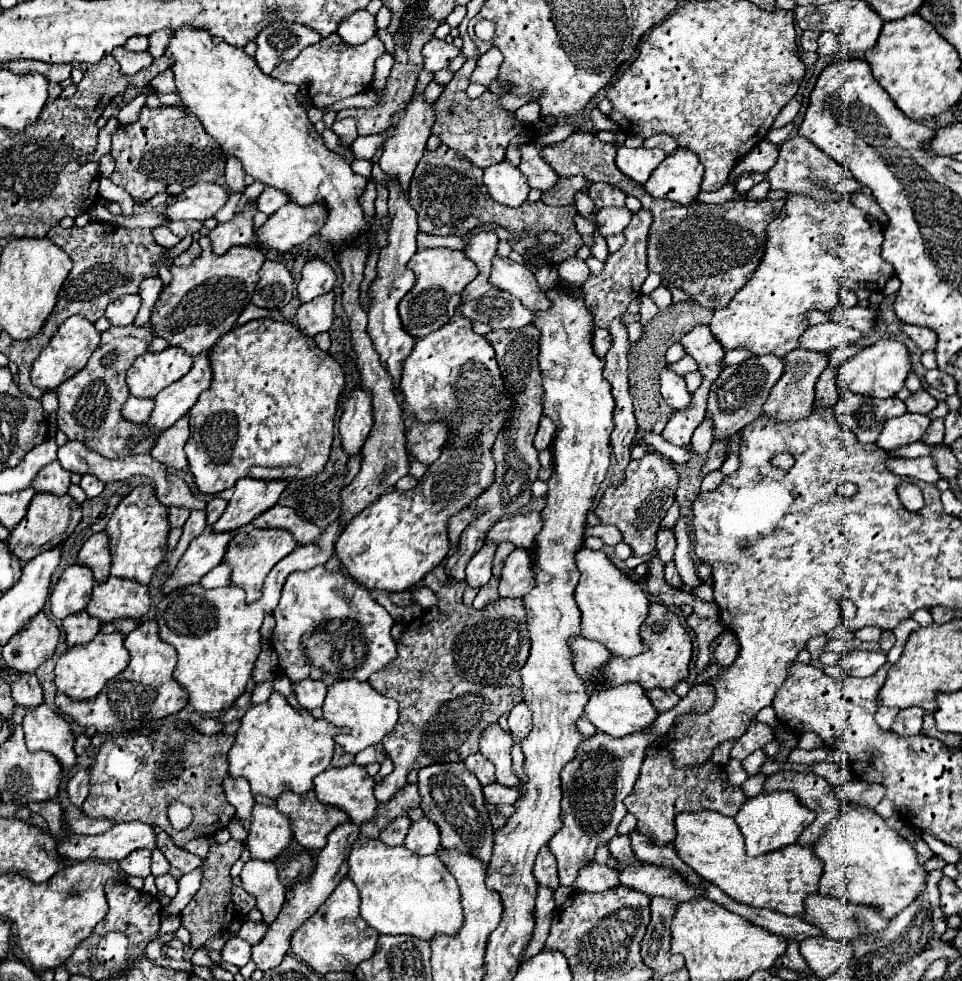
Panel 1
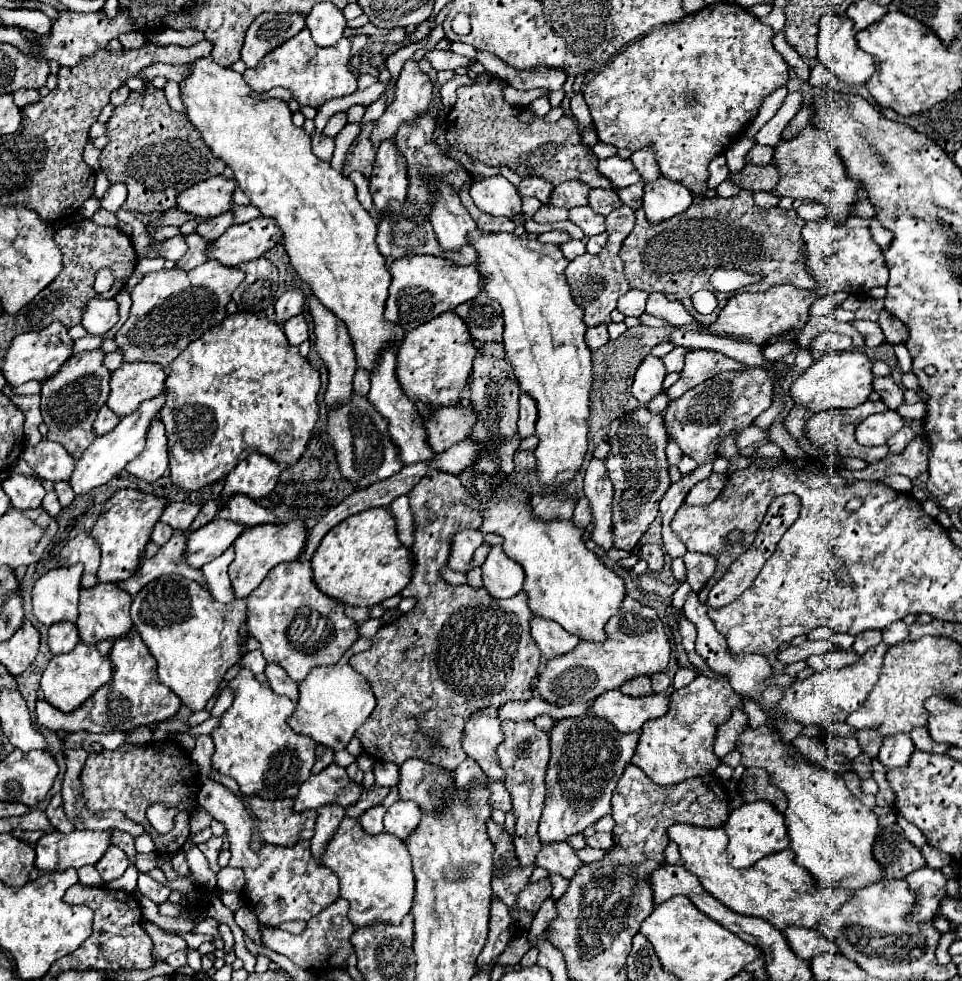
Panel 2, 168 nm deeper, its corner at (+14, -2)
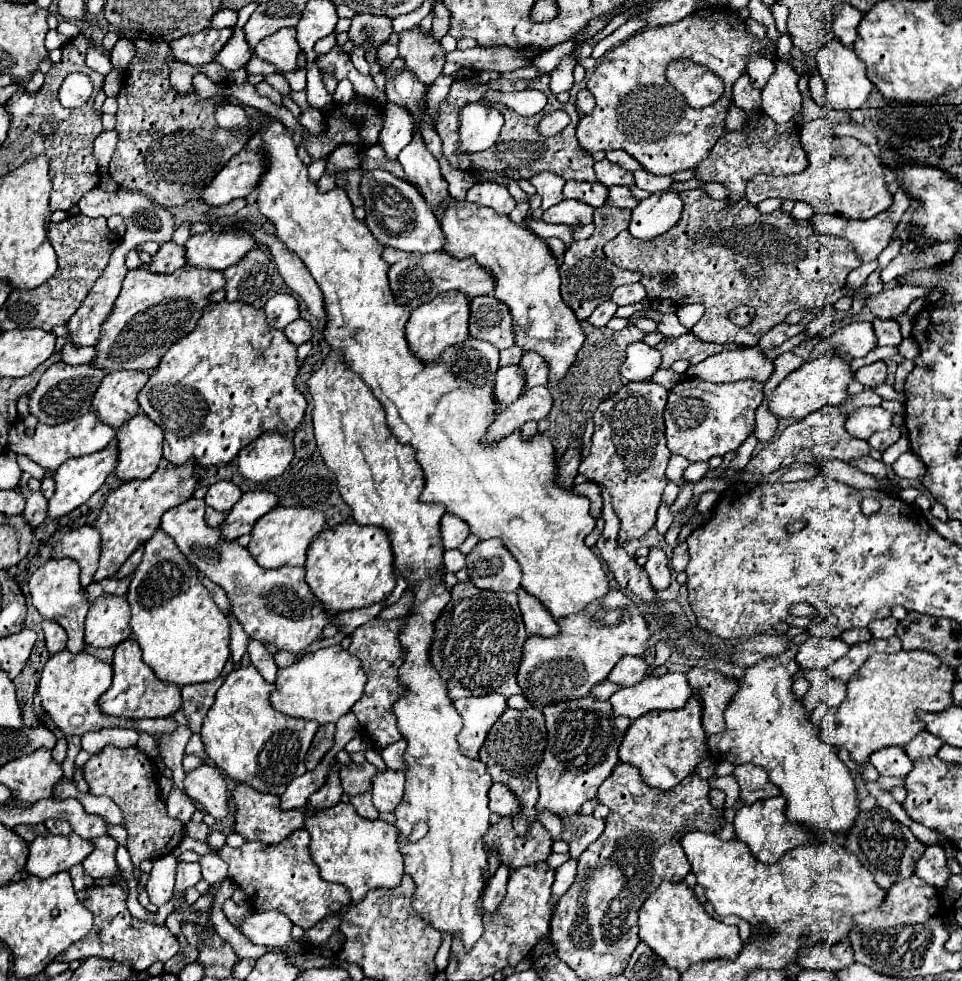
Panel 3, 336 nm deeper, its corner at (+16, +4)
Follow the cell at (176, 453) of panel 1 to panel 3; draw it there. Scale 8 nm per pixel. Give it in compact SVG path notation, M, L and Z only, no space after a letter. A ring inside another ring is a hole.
M138 412L118 428L116 448L120 450L116 476L120 480L144 480L158 468L162 458L162 430L144 412Z

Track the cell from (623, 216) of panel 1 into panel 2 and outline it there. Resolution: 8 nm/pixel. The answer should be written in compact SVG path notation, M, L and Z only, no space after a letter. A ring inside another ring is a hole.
M590 206L572 208L568 218L570 218L576 226L580 226L586 236L594 236L594 234L606 232L606 218L604 218L604 216L598 216Z

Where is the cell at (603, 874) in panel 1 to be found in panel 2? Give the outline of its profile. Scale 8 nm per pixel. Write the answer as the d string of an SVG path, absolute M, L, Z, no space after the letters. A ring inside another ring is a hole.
M570 844L542 846L542 850L536 858L536 866L546 868L550 874L560 874L566 880L572 880L582 864L584 862L578 858L576 850L570 848Z

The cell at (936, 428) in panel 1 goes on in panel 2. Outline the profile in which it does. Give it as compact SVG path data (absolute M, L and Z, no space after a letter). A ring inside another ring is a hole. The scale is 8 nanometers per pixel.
M904 426L900 432L896 432L890 440L888 440L888 446L890 446L890 452L892 454L900 454L906 446L908 446L908 442L914 438L914 432L908 428L908 426Z

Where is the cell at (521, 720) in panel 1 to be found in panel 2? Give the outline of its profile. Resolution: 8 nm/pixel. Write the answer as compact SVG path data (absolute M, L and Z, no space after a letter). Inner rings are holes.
M502 720L502 732L504 742L498 746L498 764L506 772L506 788L512 796L512 806L516 812L516 832L514 832L514 848L516 858L520 862L520 868L536 866L536 854L542 850L542 844L538 840L538 820L544 808L544 774L550 760L550 740L546 732L538 730L532 722L514 722L514 720Z

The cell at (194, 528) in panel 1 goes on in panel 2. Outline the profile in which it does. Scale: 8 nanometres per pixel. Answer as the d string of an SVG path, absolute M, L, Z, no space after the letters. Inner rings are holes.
M174 532L172 538L164 546L160 546L160 550L158 550L158 554L154 558L142 560L142 564L134 572L134 576L128 578L128 580L118 582L118 586L122 590L126 590L128 594L138 594L148 582L156 580L158 576L168 576L168 574L182 574L182 576L192 578L192 580L200 582L202 586L206 586L200 580L200 572L190 568L182 560L184 548L186 548L186 534L184 532Z

